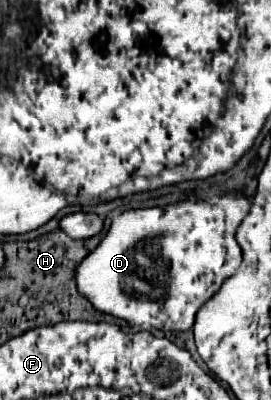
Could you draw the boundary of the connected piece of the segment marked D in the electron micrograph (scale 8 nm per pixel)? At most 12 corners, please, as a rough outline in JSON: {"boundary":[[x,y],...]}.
{"boundary":[[239,194],[117,216],[77,288],[191,330],[241,264]]}

